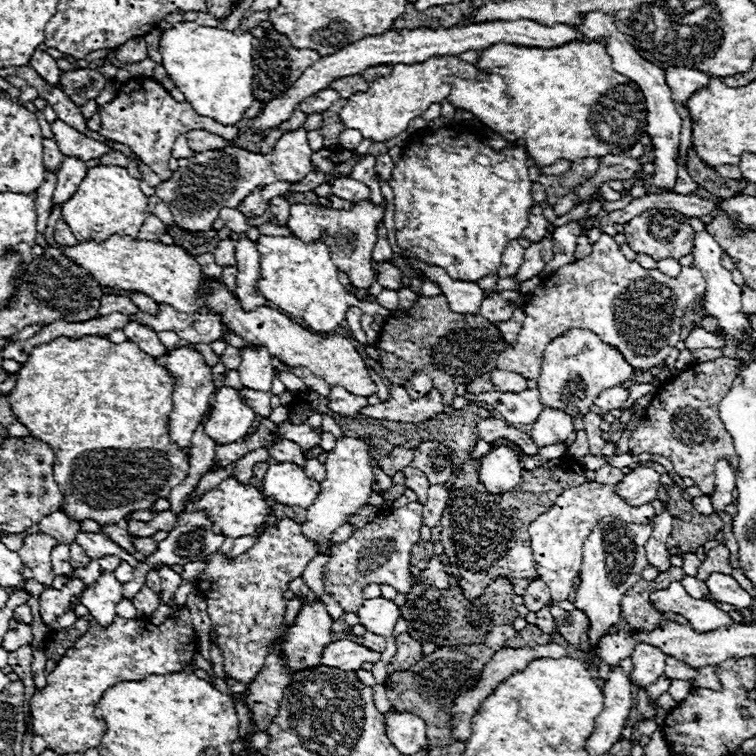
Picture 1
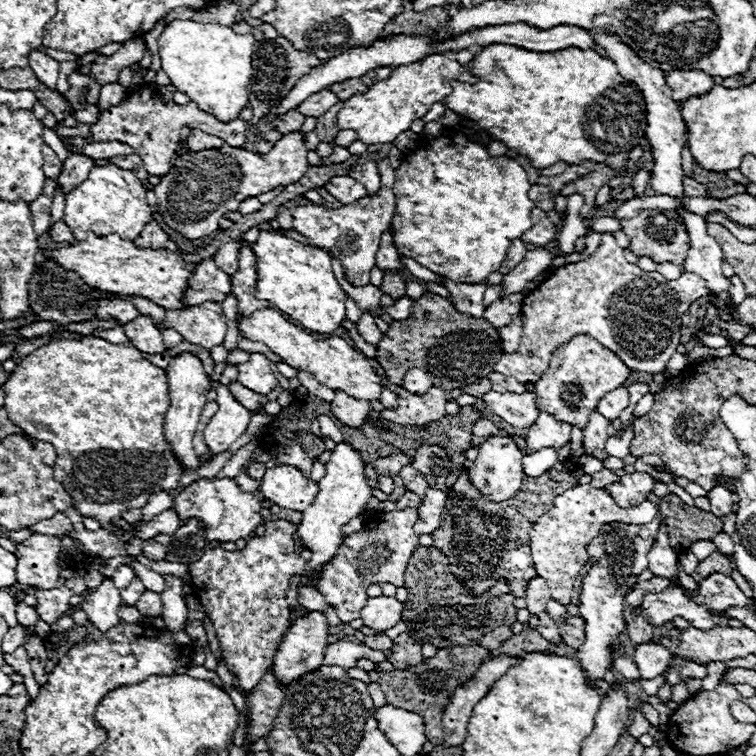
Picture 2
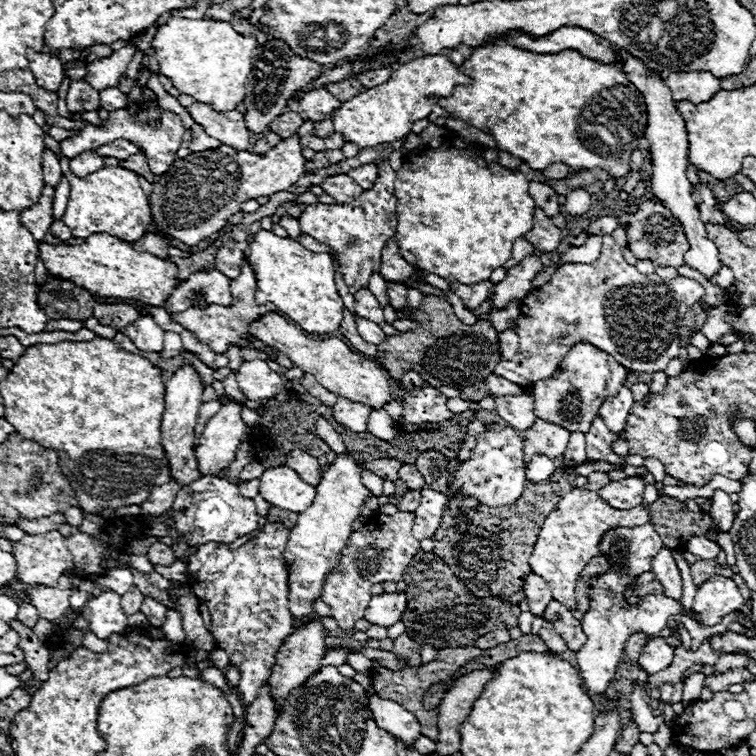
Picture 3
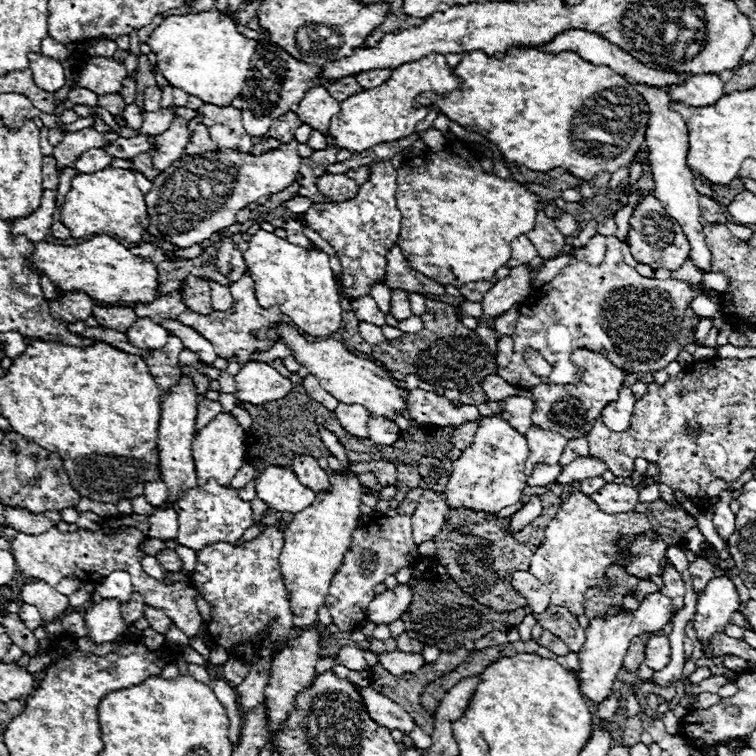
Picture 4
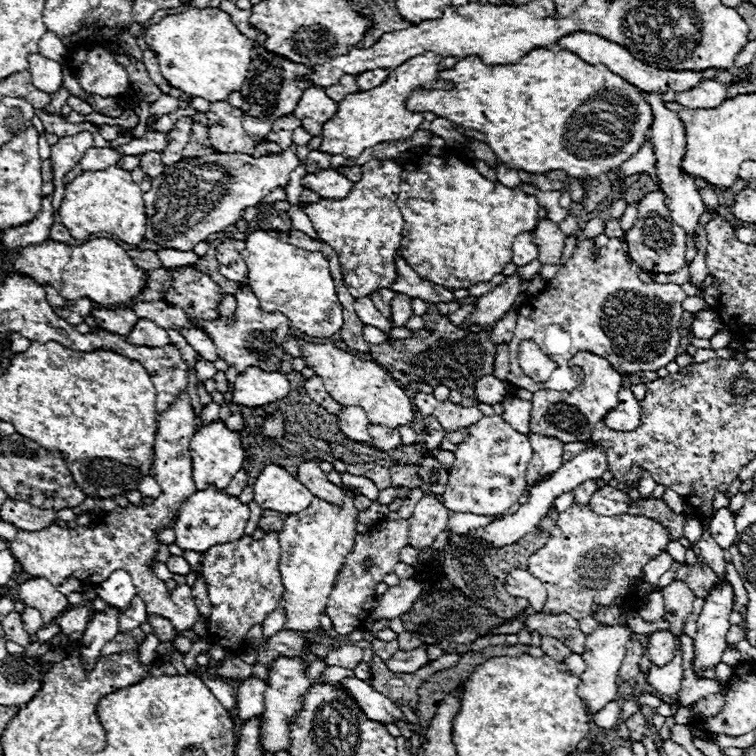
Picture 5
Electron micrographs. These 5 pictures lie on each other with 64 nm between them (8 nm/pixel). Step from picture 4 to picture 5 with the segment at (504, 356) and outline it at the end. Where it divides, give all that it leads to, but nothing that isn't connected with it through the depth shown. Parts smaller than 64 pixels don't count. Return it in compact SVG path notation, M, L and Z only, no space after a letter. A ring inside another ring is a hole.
M498 344L498 346L496 346L494 376L498 376L500 380L506 380L508 368L510 368L510 348L508 348L508 344Z

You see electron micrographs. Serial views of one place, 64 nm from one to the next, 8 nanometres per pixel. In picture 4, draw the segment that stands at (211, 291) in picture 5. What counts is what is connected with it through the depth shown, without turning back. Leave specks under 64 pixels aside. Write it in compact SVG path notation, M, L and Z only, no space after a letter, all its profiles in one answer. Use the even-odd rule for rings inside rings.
M190 276L190 278L186 278L186 282L180 288L186 292L186 306L192 312L210 314L212 302L210 302L210 286L206 280Z

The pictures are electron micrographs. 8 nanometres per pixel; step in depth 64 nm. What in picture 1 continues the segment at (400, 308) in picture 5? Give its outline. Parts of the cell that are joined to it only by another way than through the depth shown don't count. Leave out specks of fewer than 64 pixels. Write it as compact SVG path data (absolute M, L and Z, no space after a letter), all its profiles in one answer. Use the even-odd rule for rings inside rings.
M376 262L376 272L378 272L378 284L388 290L400 290L402 282L402 272L392 264L392 262Z

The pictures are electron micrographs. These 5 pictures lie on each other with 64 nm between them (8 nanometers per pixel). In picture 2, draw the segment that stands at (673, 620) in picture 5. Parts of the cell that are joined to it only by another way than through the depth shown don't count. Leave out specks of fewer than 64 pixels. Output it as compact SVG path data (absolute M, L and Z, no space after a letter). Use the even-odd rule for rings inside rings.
M666 522L660 524L658 532L656 532L656 540L648 552L648 562L650 562L650 570L654 572L654 576L676 576L678 572L678 556L676 552L670 548L668 544L668 528Z

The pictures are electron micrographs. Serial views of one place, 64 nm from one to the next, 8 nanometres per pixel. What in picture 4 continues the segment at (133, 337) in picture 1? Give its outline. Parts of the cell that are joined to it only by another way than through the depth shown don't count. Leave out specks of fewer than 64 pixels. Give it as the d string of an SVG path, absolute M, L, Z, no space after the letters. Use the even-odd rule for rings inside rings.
M138 318L126 332L126 338L130 344L136 348L146 348L146 350L156 350L162 348L168 340L168 332L158 326L152 318Z

